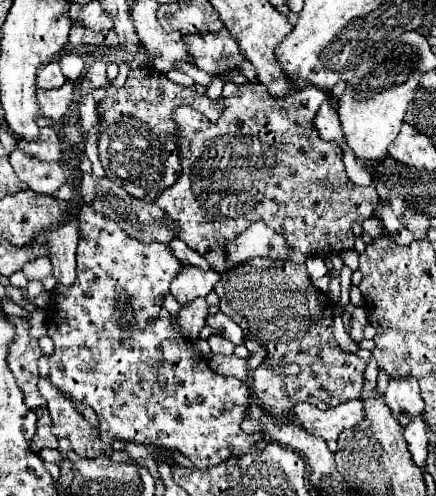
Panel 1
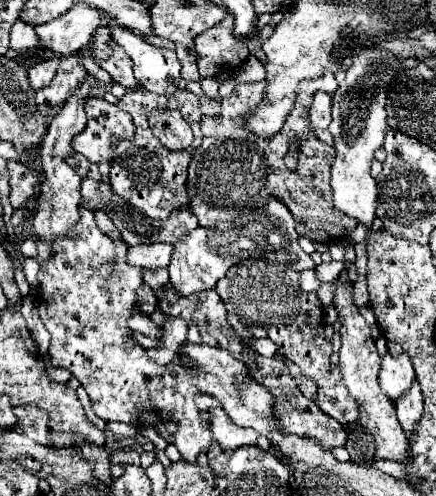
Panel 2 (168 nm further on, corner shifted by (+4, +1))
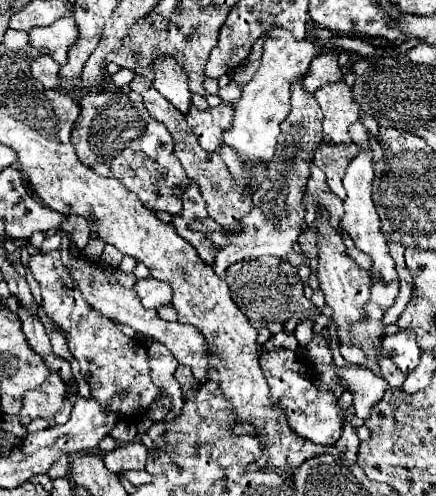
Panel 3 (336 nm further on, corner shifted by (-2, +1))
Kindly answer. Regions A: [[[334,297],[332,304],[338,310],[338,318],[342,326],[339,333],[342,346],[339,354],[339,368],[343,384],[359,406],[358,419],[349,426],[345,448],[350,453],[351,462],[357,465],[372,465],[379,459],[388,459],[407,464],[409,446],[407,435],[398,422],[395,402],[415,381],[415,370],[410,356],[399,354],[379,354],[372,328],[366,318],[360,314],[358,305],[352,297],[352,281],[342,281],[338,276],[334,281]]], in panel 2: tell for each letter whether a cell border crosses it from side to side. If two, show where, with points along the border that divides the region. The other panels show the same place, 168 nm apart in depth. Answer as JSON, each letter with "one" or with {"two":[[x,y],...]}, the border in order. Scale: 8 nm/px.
{"A":{"two":[[382,355],[379,360],[379,387],[395,401]]}}

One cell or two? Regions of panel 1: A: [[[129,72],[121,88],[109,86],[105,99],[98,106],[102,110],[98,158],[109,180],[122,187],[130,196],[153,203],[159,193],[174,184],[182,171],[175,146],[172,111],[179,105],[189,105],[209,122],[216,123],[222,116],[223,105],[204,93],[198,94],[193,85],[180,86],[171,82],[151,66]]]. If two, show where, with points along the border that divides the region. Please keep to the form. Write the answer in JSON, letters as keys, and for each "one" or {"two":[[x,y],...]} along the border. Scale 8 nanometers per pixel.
{"A":"one"}

